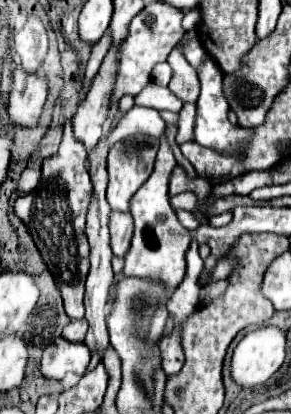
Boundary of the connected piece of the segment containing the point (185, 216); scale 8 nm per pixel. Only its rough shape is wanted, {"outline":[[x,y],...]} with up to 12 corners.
{"outline":[[176,209],[178,221],[186,229],[196,229],[200,223],[194,213]]}

